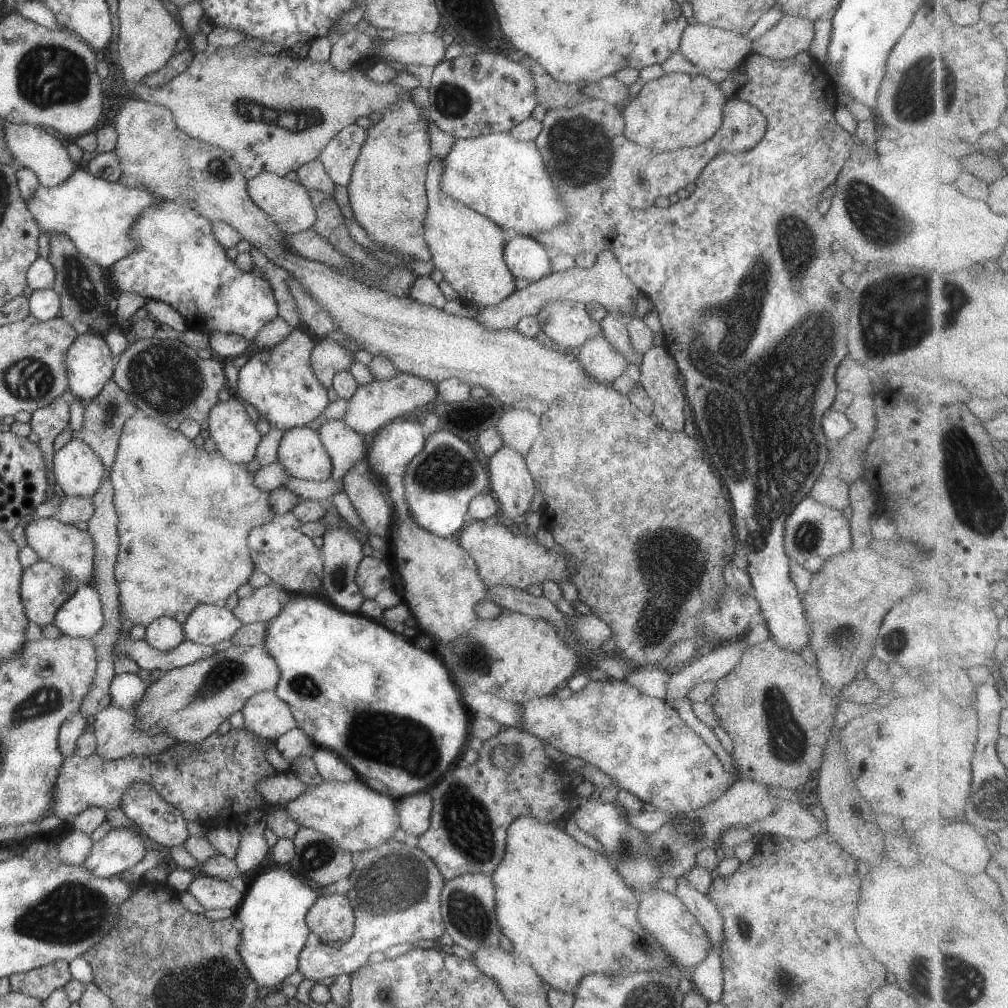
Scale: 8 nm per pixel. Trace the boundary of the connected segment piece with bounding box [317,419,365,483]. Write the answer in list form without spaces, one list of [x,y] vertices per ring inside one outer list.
[[[341,419],[323,421],[317,432],[332,464],[330,477],[339,483],[349,468],[364,458],[363,438]]]

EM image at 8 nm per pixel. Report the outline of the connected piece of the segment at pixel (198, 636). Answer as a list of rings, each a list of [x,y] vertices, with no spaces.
[[[198,604],[184,620],[182,633],[185,640],[213,647],[221,640],[230,639],[241,625],[224,607]]]

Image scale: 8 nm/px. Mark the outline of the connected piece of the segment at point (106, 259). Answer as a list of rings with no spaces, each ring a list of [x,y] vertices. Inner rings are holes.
[[[78,168],[54,187],[38,185],[36,190],[33,191],[32,198],[26,200],[26,207],[36,220],[43,234],[59,233],[67,235],[73,246],[83,256],[86,256],[91,262],[94,262],[99,268],[106,271],[109,270],[114,262],[127,256],[131,251],[134,252],[136,245],[128,237],[130,226],[134,225],[134,220],[139,213],[159,200],[158,196],[149,194],[145,188],[138,190],[124,186],[117,181],[109,182],[98,179],[91,176],[86,169]]]

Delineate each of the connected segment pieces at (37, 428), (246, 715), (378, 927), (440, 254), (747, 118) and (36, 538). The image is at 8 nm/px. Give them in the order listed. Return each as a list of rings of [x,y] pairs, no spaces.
[[[57,397],[49,404],[30,412],[30,430],[38,436],[37,446],[41,451],[48,473],[48,483],[52,483],[50,468],[53,456],[53,438],[68,426],[68,402],[64,397]]]
[[[274,690],[261,691],[250,696],[240,713],[245,730],[271,742],[296,726],[290,708]]]
[[[389,838],[387,842],[381,843],[374,849],[361,851],[359,860],[353,863],[351,874],[348,876],[350,888],[346,894],[351,900],[354,914],[352,935],[338,949],[326,945],[321,940],[317,944],[304,946],[297,957],[297,970],[304,978],[315,982],[325,977],[349,975],[367,962],[367,957],[372,952],[384,951],[392,945],[403,942],[434,941],[439,938],[444,931],[444,922],[440,913],[440,890],[444,881],[435,863],[417,846],[411,847]]]
[[[431,158],[426,170],[426,211],[424,212],[424,239],[431,253],[430,266],[442,272],[443,280],[458,292],[458,298],[479,308],[496,305],[514,289],[514,276],[503,262],[505,244],[503,229],[485,215],[444,194],[440,176],[444,166]]]
[[[733,96],[724,102],[721,124],[711,138],[692,147],[663,152],[654,151],[627,141],[622,133],[624,127],[622,112],[617,110],[615,105],[610,105],[608,102],[599,99],[575,103],[569,107],[546,110],[540,123],[542,127],[533,142],[539,151],[546,171],[549,173],[552,185],[558,190],[560,201],[566,208],[568,218],[558,227],[544,233],[536,233],[531,238],[540,242],[553,254],[562,253],[574,257],[581,253],[597,255],[603,248],[609,246],[615,234],[613,221],[609,218],[609,214],[603,212],[601,207],[601,194],[605,190],[615,190],[629,208],[643,210],[643,208],[651,206],[657,196],[667,197],[669,194],[677,192],[679,188],[684,188],[689,182],[694,182],[707,161],[711,160],[719,151],[738,153],[754,147],[765,132],[766,118],[753,105],[740,101]]]
[[[53,517],[33,519],[22,529],[20,539],[26,540],[26,544],[35,551],[39,559],[47,561],[54,567],[62,568],[62,571],[73,575],[80,584],[89,584],[94,569],[92,565],[94,544],[87,531],[81,531],[73,525],[59,522]]]

